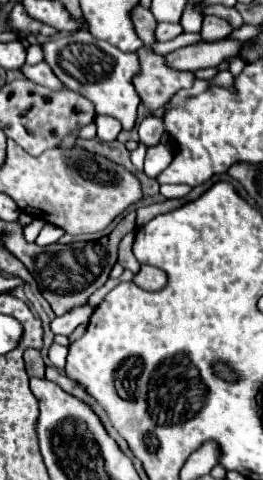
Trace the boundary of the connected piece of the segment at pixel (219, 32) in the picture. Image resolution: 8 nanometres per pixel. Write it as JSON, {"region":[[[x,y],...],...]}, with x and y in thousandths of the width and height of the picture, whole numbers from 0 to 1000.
{"region":[[[776,33],[776,50],[768,50],[768,67],[760,71],[768,71],[776,83],[814,88],[814,83],[859,79],[882,63],[890,58],[859,42],[844,42],[829,33]]]}

